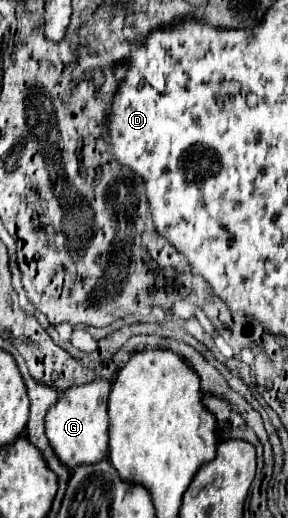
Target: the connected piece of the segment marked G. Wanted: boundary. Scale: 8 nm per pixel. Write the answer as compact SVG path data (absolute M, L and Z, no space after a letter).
M94 380L82 386L72 386L64 392L64 396L48 410L46 414L46 436L56 452L58 460L76 468L80 464L96 464L96 460L104 460L108 456L108 394L110 380Z

